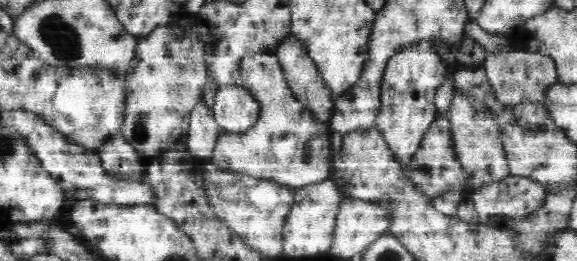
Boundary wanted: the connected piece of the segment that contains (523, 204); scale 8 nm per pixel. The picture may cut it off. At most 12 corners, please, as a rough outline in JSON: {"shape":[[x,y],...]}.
{"shape":[[510,175],[469,196],[479,222],[502,228],[541,205],[547,186]]}

